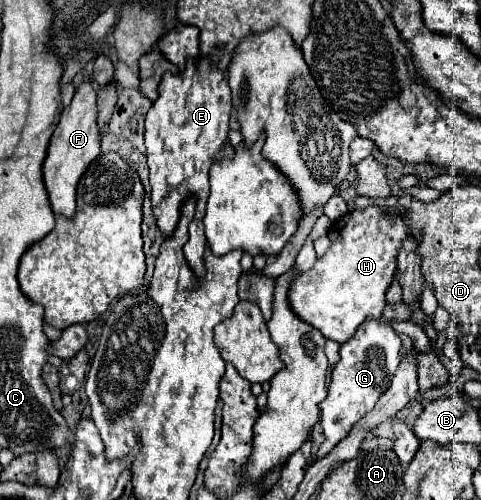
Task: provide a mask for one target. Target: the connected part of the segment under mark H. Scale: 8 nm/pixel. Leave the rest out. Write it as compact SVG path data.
M366 207L366 209L354 209L348 211L344 217L332 223L330 227L330 249L316 259L314 267L310 271L300 273L290 283L288 301L292 311L306 323L310 323L314 329L320 329L320 333L326 339L332 339L336 343L348 341L358 325L366 317L382 317L382 309L386 305L386 289L394 279L396 273L396 253L400 249L400 243L408 237L410 227L402 221L402 217L384 215L380 207Z

